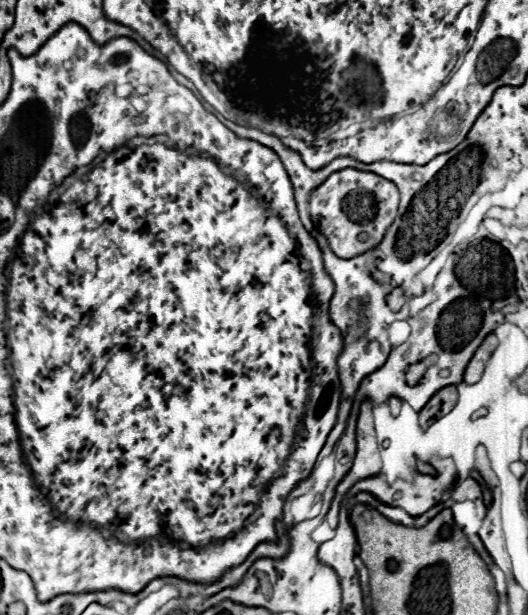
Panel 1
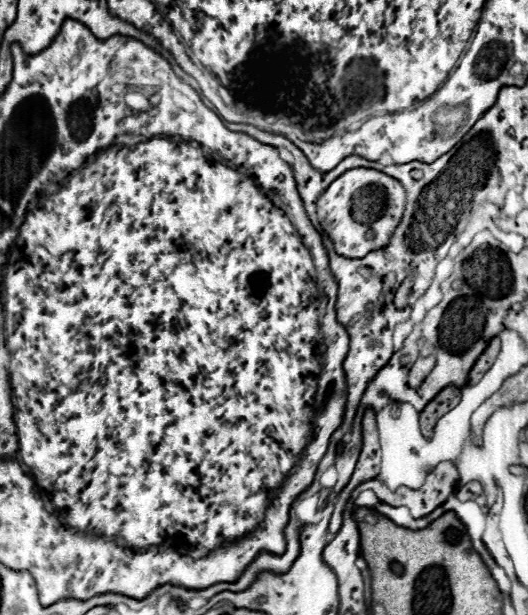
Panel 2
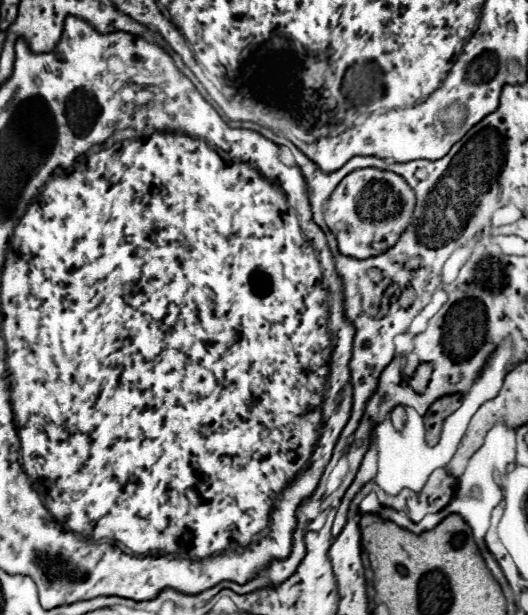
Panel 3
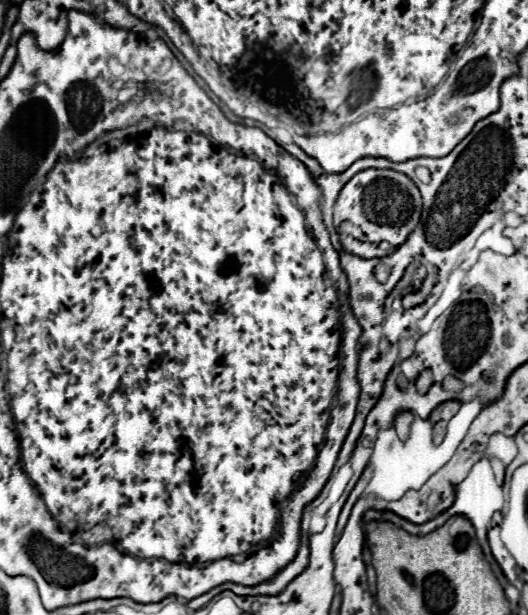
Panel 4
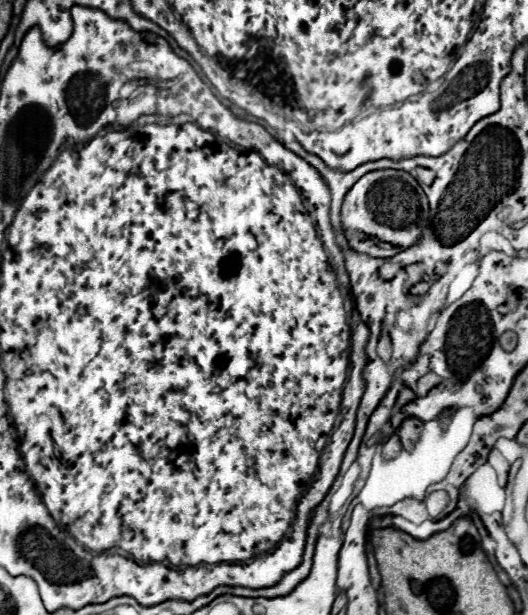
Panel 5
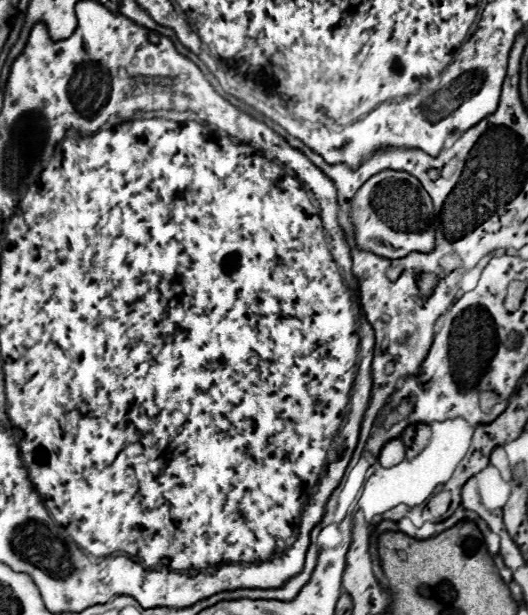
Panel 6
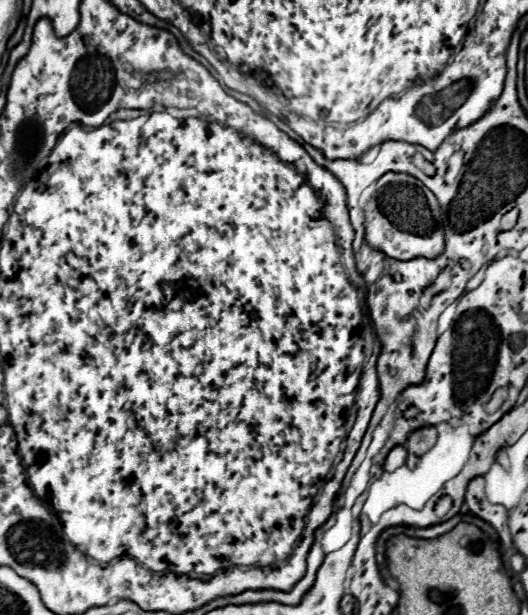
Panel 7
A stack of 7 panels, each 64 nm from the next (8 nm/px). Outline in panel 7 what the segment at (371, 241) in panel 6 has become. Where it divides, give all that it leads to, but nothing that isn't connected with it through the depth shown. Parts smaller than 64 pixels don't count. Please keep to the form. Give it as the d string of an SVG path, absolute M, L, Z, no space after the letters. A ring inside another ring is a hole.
M384 174L378 182L376 188L380 190L378 198L372 198L368 206L364 208L364 228L366 228L366 242L388 254L390 258L396 260L412 260L412 258L436 258L444 252L446 242L444 242L444 210L438 204L436 196L414 176L408 174Z

